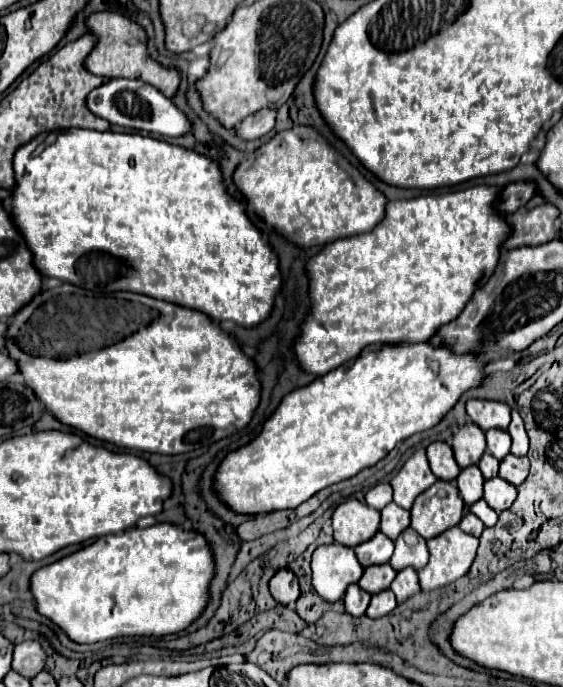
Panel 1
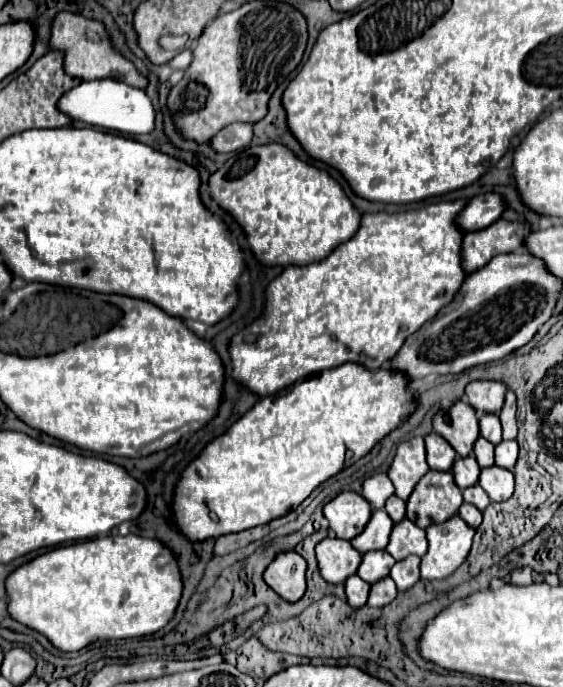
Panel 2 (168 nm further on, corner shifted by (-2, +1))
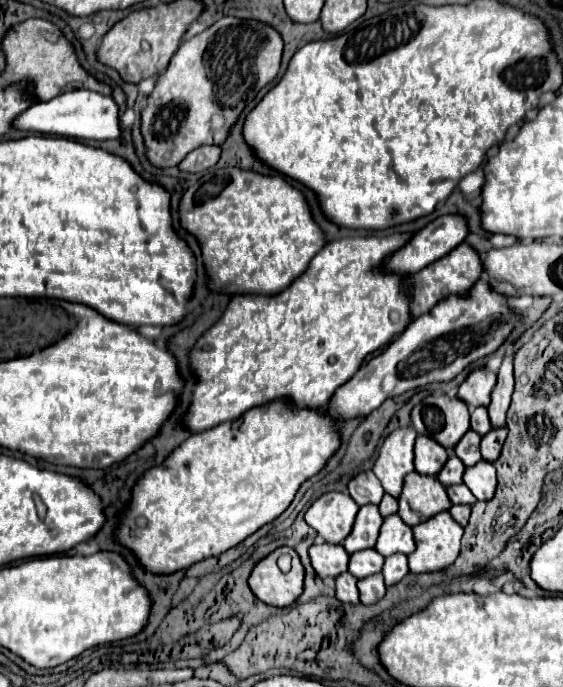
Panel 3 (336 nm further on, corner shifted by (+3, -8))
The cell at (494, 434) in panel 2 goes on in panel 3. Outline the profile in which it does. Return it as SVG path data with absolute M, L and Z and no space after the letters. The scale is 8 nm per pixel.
M474 408L472 410L472 414L470 414L470 428L476 430L480 436L484 436L492 428L486 408Z

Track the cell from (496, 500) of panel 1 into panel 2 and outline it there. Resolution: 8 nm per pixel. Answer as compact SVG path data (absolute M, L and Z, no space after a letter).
M497 465L481 469L479 485L487 491L489 499L495 501L495 503L501 503L501 501L509 499L513 495L513 491L515 491L513 473L507 471L507 469L501 469Z

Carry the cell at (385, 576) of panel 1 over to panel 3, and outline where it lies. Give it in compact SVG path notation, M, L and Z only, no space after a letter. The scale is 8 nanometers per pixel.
M366 548L364 552L350 554L348 570L356 578L364 578L364 576L370 576L370 574L382 572L382 564L384 564L384 556L380 556L380 552L376 552L374 548Z

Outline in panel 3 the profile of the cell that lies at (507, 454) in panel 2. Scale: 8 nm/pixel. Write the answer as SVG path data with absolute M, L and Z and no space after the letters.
M492 428L492 432L488 432L488 436L484 436L480 442L482 458L494 462L500 456L504 440L506 440L506 428Z

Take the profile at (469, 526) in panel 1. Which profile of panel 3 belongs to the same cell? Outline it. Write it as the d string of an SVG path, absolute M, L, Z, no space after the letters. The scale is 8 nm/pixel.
M458 504L458 506L452 506L448 512L452 514L452 518L460 524L460 526L466 526L468 524L468 518L470 518L470 504Z

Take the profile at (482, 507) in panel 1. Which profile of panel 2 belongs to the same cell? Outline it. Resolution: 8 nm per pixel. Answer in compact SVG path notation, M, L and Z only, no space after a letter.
M479 485L465 489L465 491L463 491L463 499L465 499L465 503L471 503L471 505L477 507L479 511L485 511L485 509L489 507L489 503L491 503L489 497L485 495L485 491L481 491Z

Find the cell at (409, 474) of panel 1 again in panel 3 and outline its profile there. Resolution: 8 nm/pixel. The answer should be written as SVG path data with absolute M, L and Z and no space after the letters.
M412 426L390 432L378 450L378 458L374 460L372 472L380 480L382 488L394 498L398 498L402 492L404 476L414 472L414 440L416 440L416 436L418 434Z

